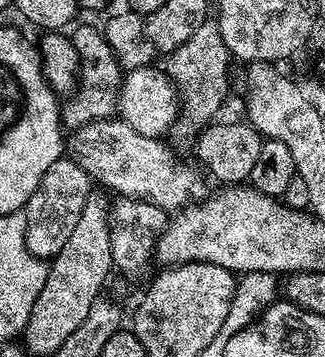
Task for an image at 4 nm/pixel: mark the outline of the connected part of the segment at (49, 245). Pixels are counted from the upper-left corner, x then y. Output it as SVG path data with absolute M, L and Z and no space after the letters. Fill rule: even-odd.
M63 159L52 163L52 167L48 167L48 171L44 173L44 179L40 179L24 210L28 251L43 259L57 257L60 247L68 243L68 235L72 235L91 192L90 177L75 161Z

